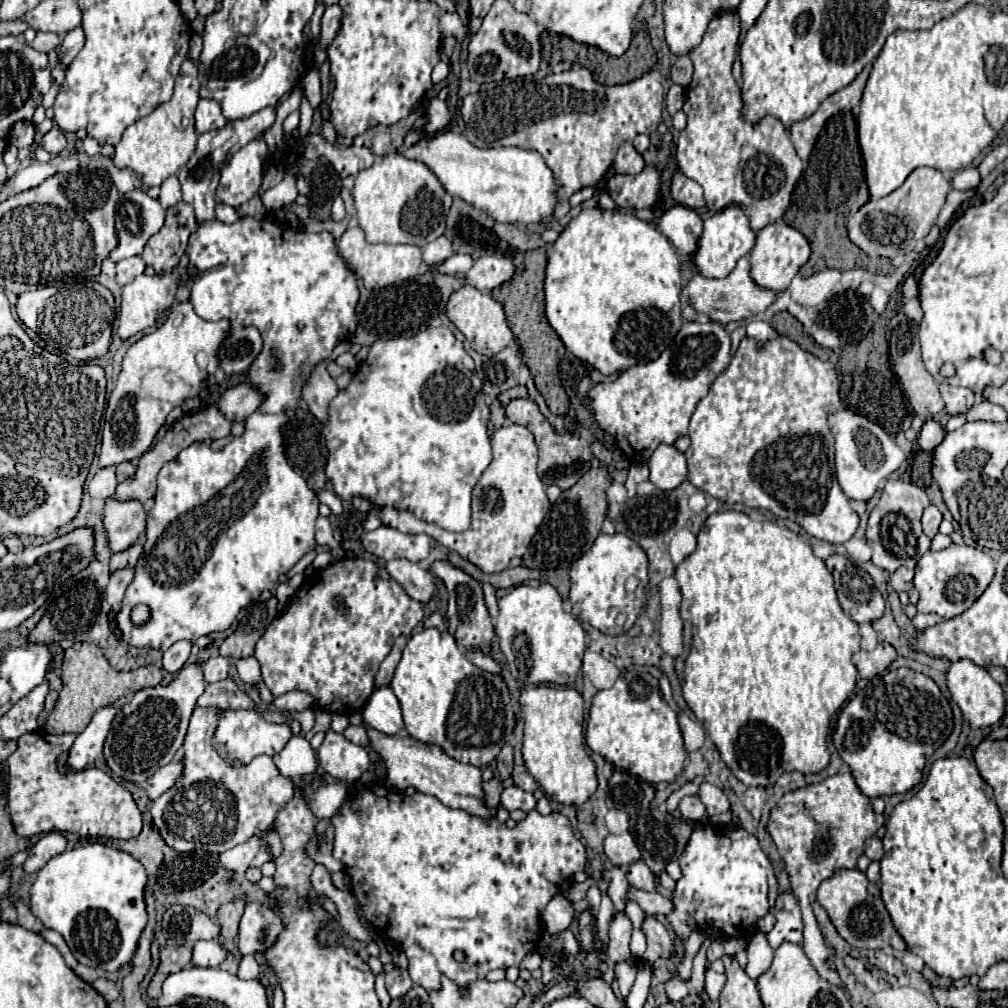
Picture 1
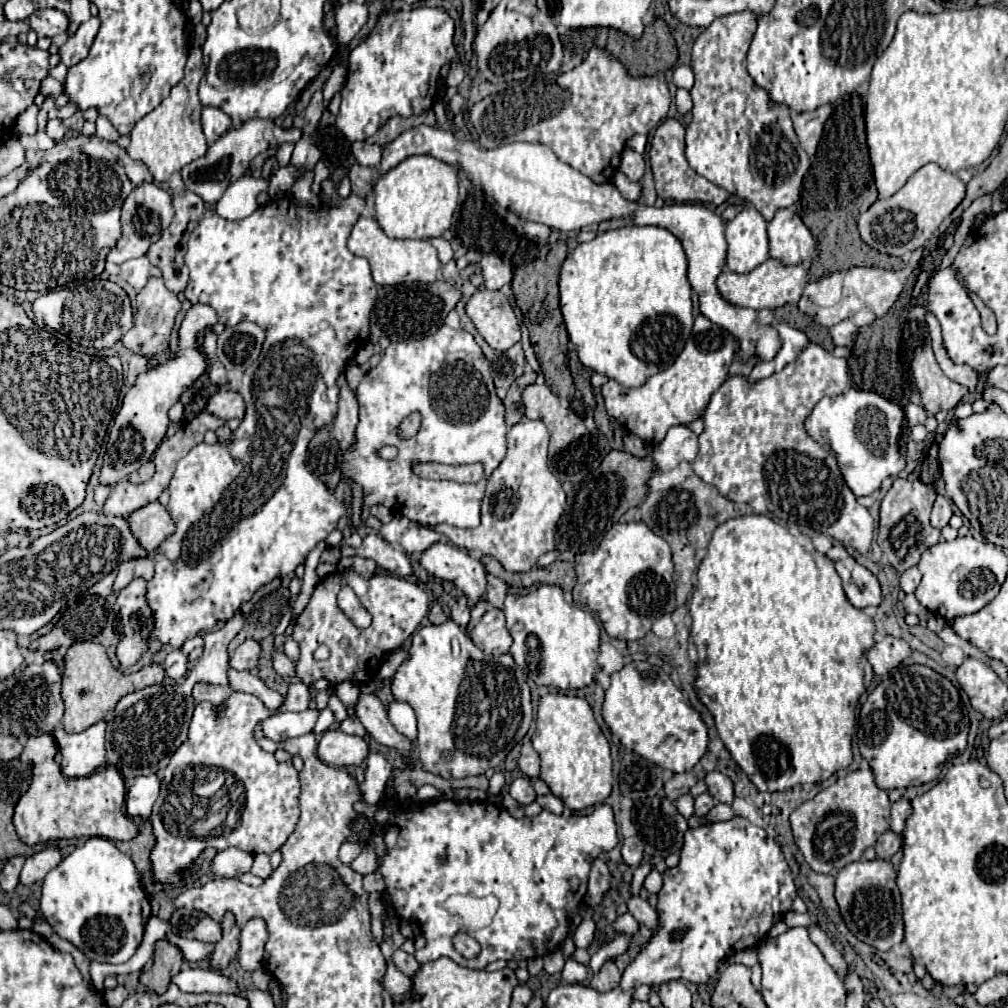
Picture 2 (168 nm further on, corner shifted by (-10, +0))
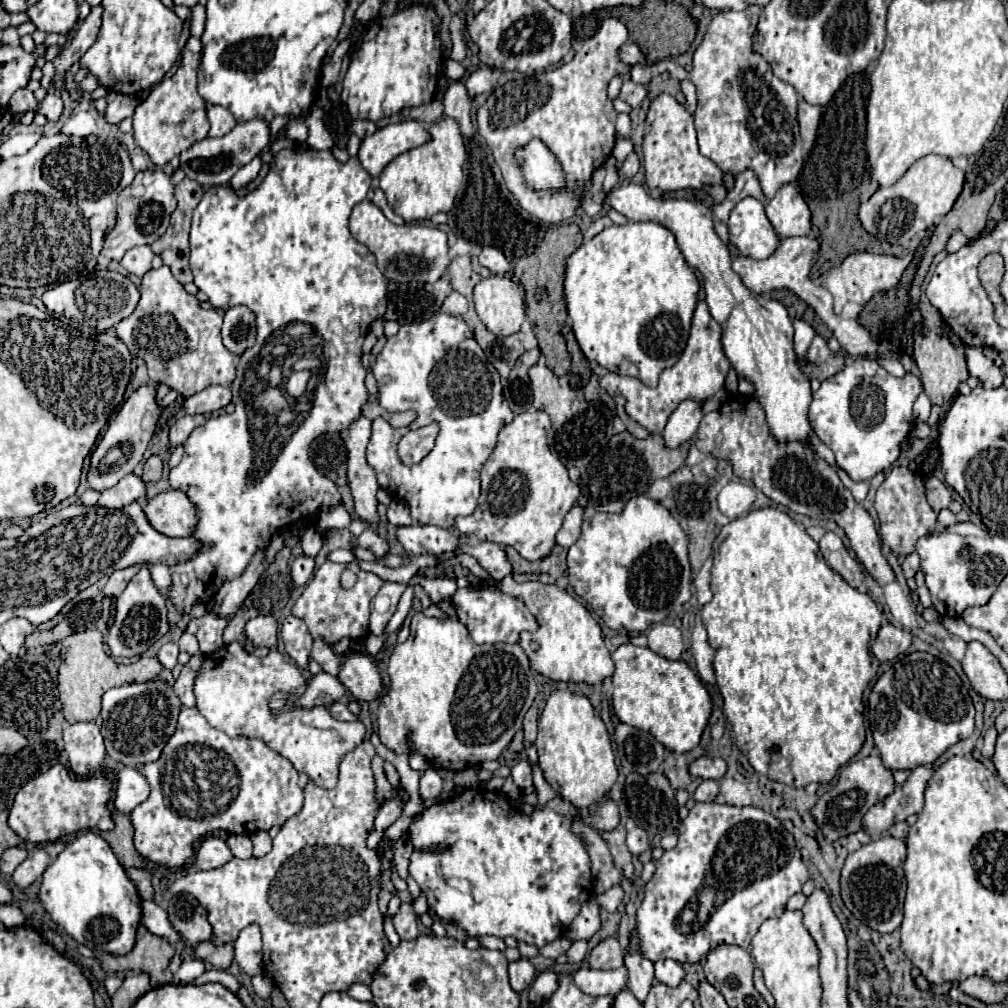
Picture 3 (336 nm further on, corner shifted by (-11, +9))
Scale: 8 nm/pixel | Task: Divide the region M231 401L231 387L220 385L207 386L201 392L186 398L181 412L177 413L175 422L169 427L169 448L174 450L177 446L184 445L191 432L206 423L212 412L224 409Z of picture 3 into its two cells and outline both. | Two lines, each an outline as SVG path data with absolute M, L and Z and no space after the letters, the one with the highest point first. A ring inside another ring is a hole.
M207 386L201 392L186 398L183 402L184 404L182 404L181 411L190 415L202 414L211 416L212 412L216 412L220 408L224 409L231 401L233 401L231 387Z
M183 411L177 413L175 422L169 427L169 448L174 450L177 446L184 445L191 432L206 423L207 418L202 414L190 415Z

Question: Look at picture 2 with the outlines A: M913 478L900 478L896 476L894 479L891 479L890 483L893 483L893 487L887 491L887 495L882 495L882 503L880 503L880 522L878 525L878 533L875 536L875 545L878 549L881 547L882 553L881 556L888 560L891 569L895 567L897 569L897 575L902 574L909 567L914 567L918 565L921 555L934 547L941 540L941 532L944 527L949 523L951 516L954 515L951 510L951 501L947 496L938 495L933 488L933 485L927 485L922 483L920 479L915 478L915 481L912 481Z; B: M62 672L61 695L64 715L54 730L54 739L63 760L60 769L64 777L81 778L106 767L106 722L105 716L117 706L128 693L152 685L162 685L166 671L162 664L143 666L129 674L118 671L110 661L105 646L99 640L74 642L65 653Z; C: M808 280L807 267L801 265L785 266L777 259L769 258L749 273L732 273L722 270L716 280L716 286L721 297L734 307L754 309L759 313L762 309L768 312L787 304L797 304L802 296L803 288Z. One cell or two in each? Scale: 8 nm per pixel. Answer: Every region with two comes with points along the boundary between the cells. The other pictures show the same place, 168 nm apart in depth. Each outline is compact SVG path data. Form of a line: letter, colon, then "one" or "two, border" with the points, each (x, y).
A: two, border (937, 494), (931, 506), (929, 522), (939, 530)
B: two, border (103, 720), (99, 720), (79, 732), (66, 732), (60, 723)
C: one

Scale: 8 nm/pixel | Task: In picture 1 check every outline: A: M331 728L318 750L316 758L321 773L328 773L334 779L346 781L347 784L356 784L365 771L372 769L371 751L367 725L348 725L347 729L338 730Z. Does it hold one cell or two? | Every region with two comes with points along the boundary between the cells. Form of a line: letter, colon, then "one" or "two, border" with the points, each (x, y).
A: two, border (341, 730), (341, 733), (347, 739), (368, 748)

